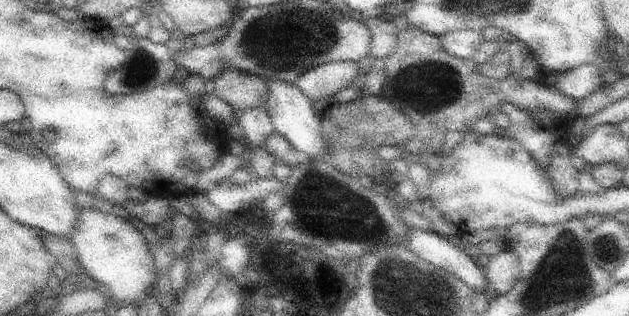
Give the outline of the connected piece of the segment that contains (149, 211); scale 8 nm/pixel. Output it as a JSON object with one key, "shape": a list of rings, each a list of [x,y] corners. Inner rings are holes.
{"shape":[[[151,194],[149,200],[145,202],[135,202],[135,200],[125,200],[121,204],[131,218],[139,218],[143,224],[147,224],[161,240],[169,238],[171,234],[171,206],[169,198],[159,198]]]}

